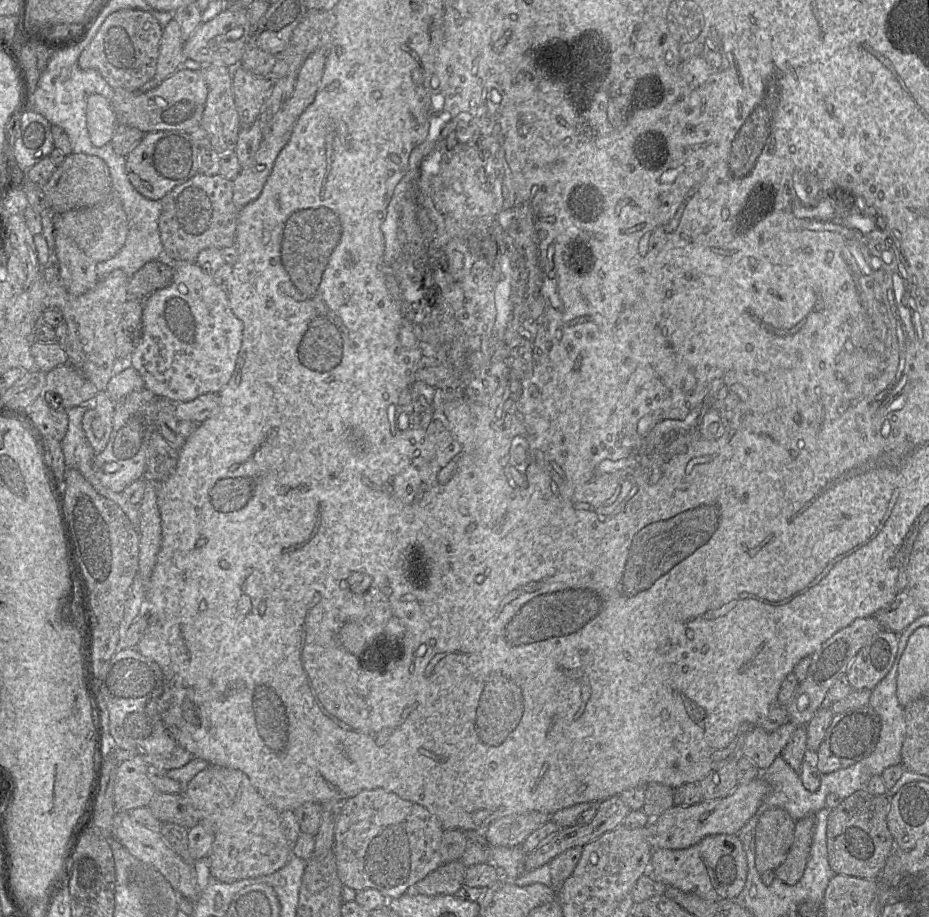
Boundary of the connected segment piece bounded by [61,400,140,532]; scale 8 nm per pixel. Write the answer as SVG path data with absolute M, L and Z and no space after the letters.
M93 400L89 405L67 409L68 429L61 441L66 468L78 470L100 495L116 503L138 532L140 524L139 505L128 503L123 492L116 493L104 487L92 469L92 462L96 453L85 436L82 419L89 409L94 408L95 402Z

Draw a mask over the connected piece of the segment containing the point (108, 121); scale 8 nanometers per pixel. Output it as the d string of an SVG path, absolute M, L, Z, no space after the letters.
M100 94L88 96L86 120L90 140L96 147L102 147L111 142L119 125L111 102Z

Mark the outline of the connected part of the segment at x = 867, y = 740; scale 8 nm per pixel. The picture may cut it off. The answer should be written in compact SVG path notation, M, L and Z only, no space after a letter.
M868 704L835 714L817 750L817 769L821 774L826 774L846 768L869 756L878 743L880 730L880 716Z

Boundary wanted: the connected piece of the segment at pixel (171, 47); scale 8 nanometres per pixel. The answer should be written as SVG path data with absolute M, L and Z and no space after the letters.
M174 19L170 20L162 31L156 73L153 78L164 81L179 68L186 59L183 55L184 43L178 23Z

